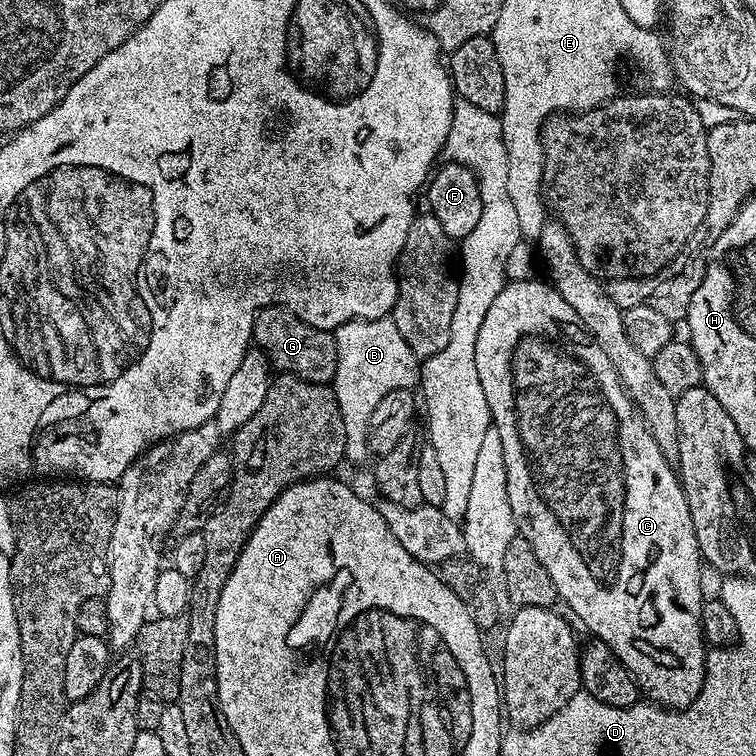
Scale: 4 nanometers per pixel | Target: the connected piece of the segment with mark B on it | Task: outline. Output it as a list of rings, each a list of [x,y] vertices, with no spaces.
[[[390,318],[351,320],[335,329],[334,335],[338,346],[338,370],[330,387],[336,394],[338,410],[342,410],[342,422],[346,426],[344,455],[347,463],[364,464],[370,457],[368,427],[378,402],[395,388],[419,385],[421,361]]]

